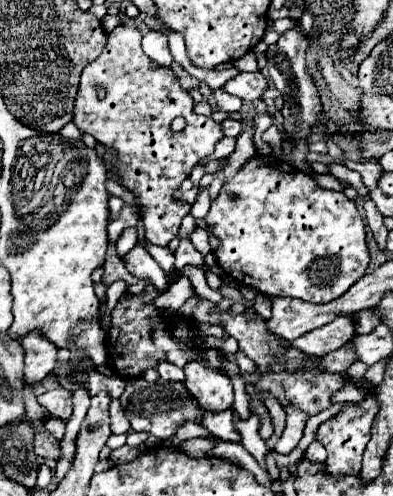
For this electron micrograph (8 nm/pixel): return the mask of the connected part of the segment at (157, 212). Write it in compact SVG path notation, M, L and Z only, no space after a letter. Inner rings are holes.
M117 25L109 33L101 55L83 69L73 123L81 131L91 133L101 145L117 149L117 173L141 205L145 237L153 245L167 247L177 235L183 215L191 209L189 203L173 199L173 195L189 177L191 169L215 151L217 141L223 137L221 125L193 111L193 99L181 89L173 71L153 65L143 53L141 31L123 25ZM99 89L105 89L103 99L99 99ZM175 117L187 121L185 129L171 129Z

